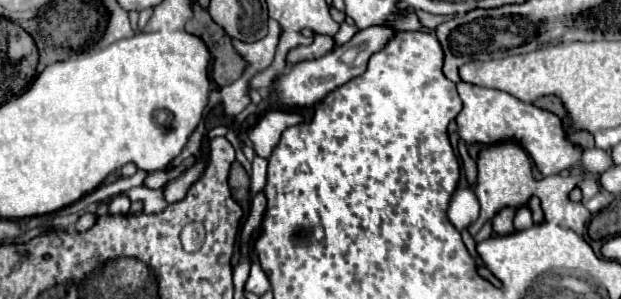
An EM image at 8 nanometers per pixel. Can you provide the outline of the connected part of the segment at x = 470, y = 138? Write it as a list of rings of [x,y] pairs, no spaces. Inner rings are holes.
[[[458,82],[456,88],[464,102],[462,112],[456,118],[458,134],[466,144],[496,144],[502,140],[516,140],[530,154],[544,176],[558,174],[580,162],[582,150],[568,142],[562,122],[556,114],[540,110],[534,104],[524,104],[502,90],[482,88],[470,82]]]

